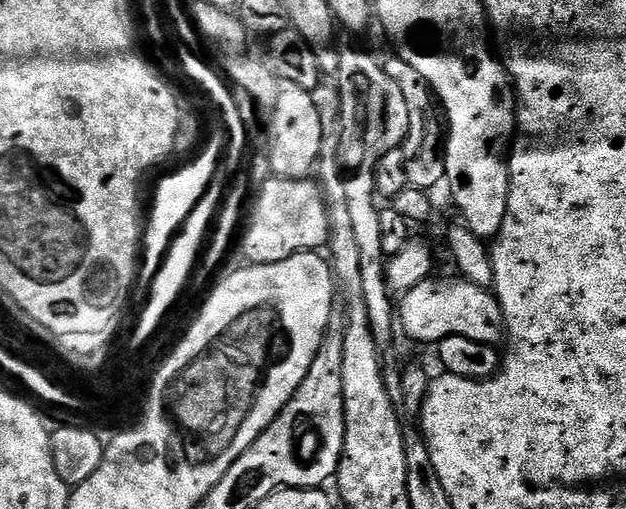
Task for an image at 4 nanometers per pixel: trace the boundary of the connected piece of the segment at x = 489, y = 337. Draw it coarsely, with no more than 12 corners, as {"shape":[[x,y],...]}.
{"shape":[[432,278],[402,293],[397,324],[411,340],[450,336],[499,346],[494,291]]}

